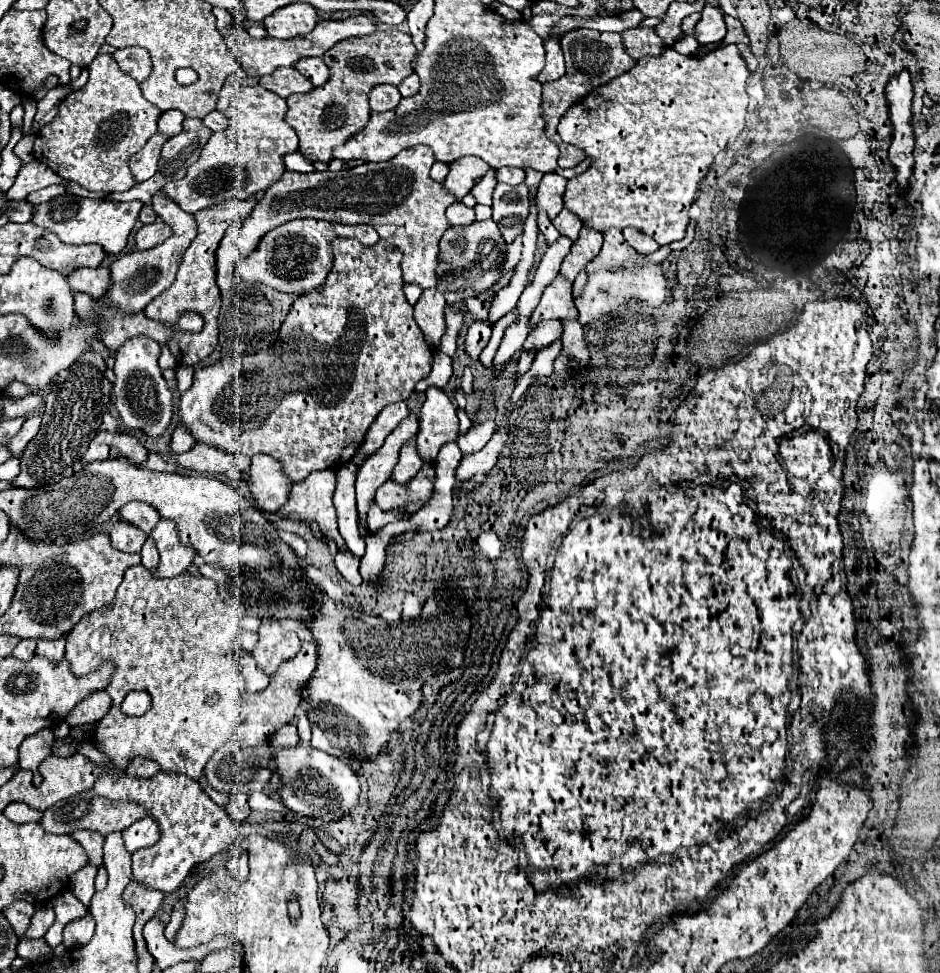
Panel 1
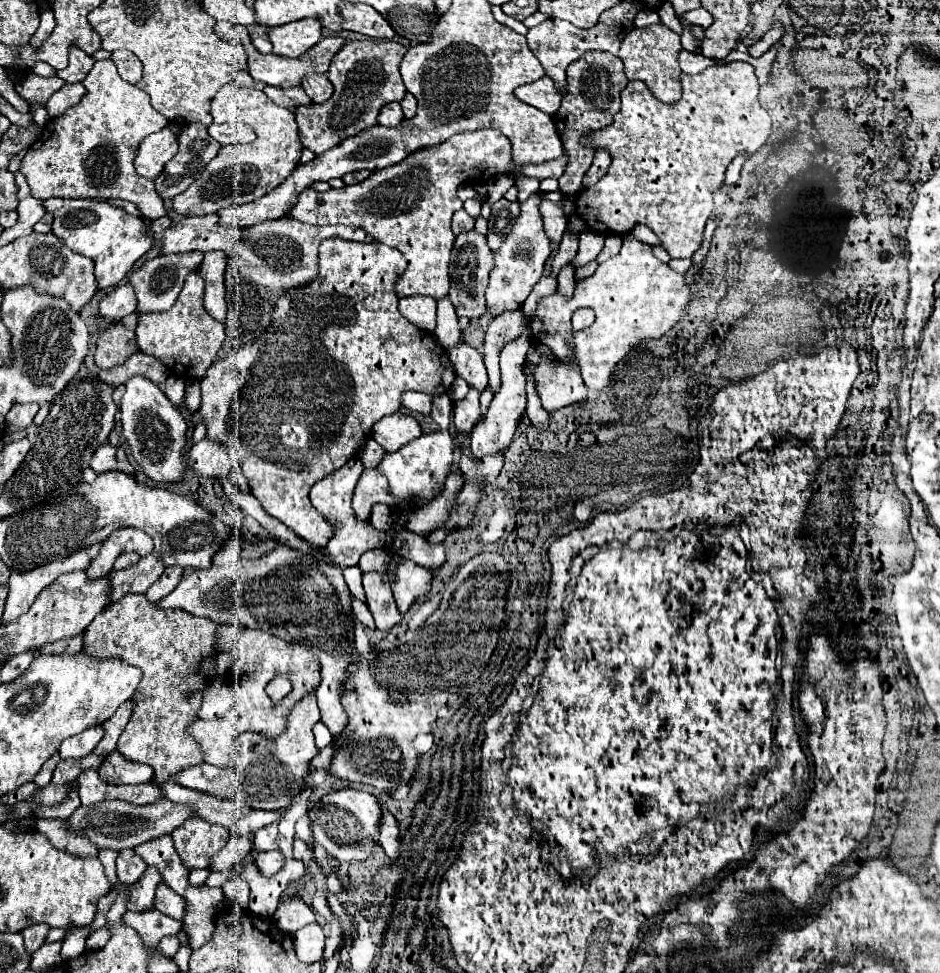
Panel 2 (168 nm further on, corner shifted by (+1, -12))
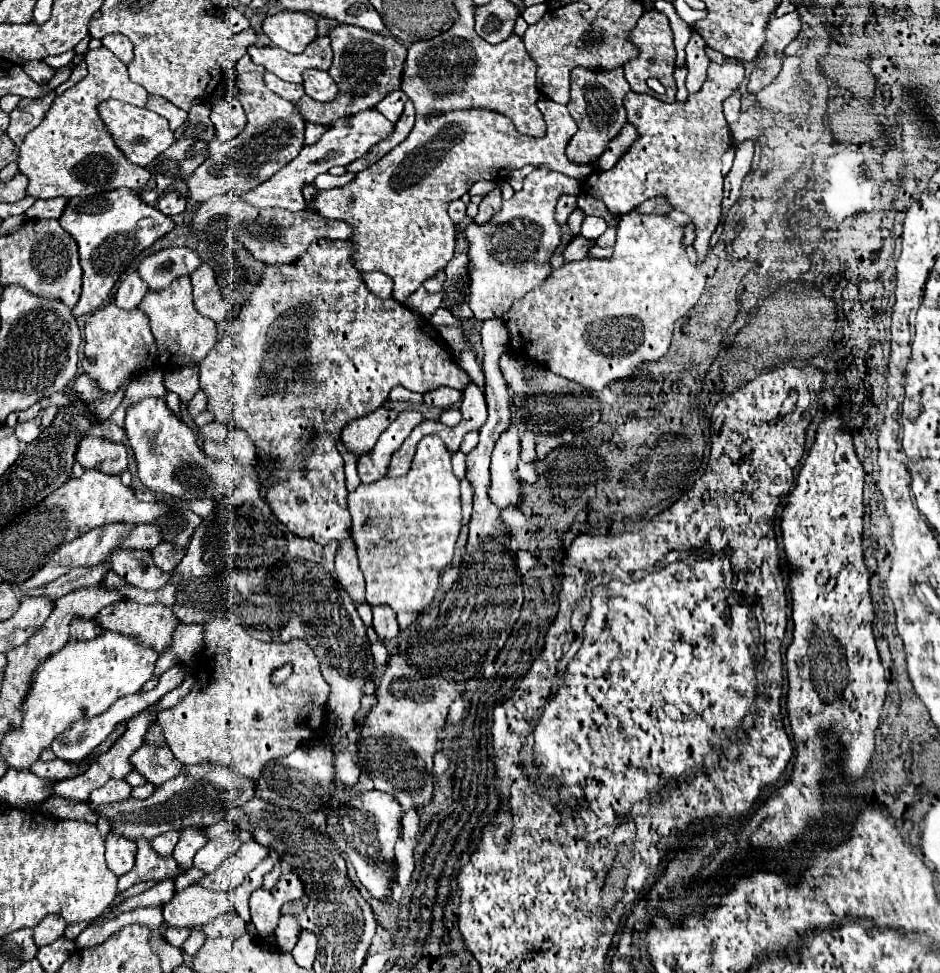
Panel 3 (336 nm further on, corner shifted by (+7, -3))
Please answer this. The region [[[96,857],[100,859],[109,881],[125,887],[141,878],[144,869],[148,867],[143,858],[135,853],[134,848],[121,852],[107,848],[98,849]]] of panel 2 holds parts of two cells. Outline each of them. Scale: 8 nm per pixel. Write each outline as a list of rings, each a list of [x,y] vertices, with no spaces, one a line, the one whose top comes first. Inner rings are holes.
[[[98,849],[97,858],[100,859],[103,865],[105,875],[108,876],[109,881],[118,884],[117,874],[116,874],[116,859],[118,856],[118,851],[113,851],[113,849]]]
[[[128,848],[127,850],[118,852],[116,859],[118,884],[123,884],[125,887],[133,884],[141,878],[144,869],[147,867],[147,863],[135,853],[134,848]]]

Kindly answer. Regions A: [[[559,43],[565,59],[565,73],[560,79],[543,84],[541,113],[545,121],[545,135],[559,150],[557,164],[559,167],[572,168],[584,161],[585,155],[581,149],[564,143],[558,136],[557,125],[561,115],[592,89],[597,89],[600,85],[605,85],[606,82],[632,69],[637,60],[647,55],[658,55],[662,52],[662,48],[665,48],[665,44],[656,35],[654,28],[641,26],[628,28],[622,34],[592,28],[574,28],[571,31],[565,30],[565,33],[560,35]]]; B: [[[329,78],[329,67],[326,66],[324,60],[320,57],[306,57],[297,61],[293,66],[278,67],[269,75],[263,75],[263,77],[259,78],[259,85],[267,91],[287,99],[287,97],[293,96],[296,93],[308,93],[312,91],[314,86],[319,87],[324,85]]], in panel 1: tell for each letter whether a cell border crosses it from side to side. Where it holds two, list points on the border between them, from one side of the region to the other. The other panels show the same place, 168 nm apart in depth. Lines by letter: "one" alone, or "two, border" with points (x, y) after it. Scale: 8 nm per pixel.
A: two, border (621, 34), (621, 41), (625, 50), (637, 59)
B: two, border (293, 66), (304, 75), (315, 85)

